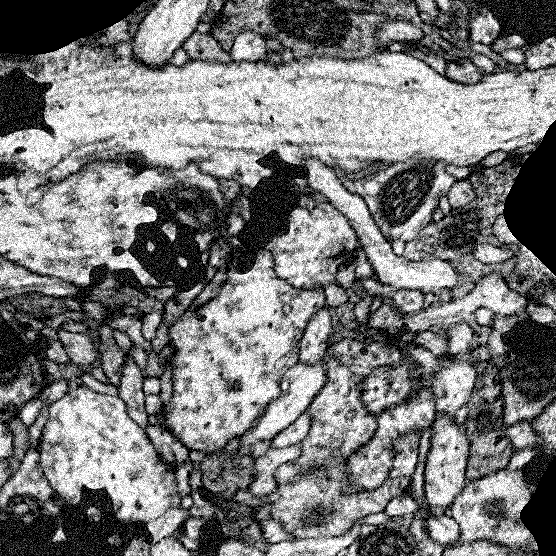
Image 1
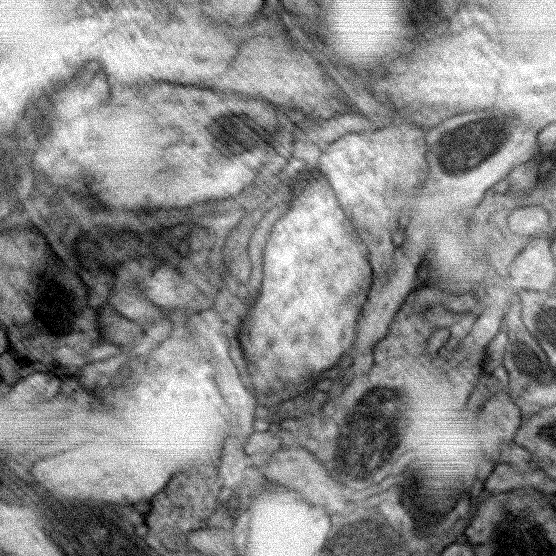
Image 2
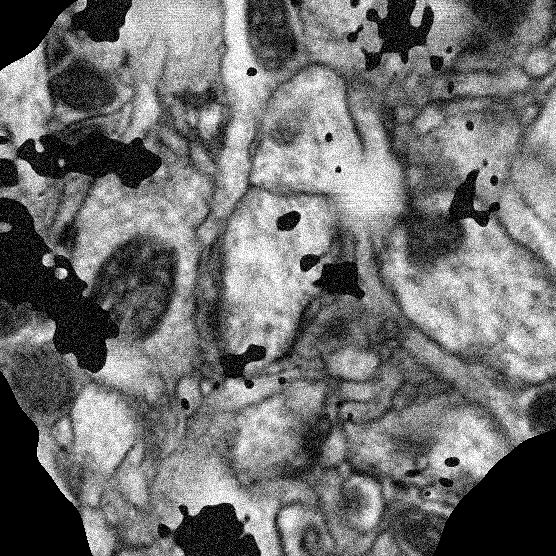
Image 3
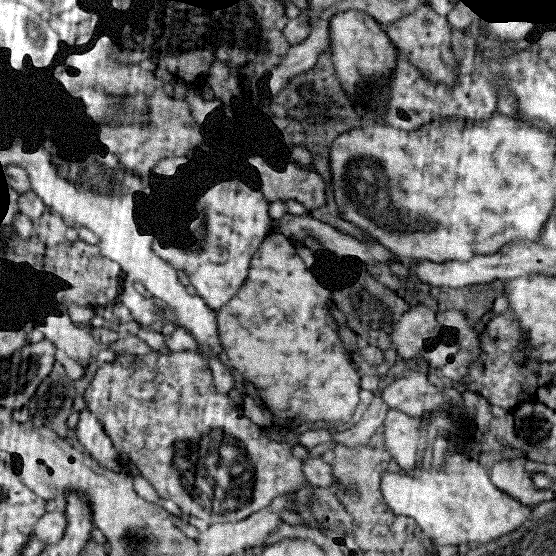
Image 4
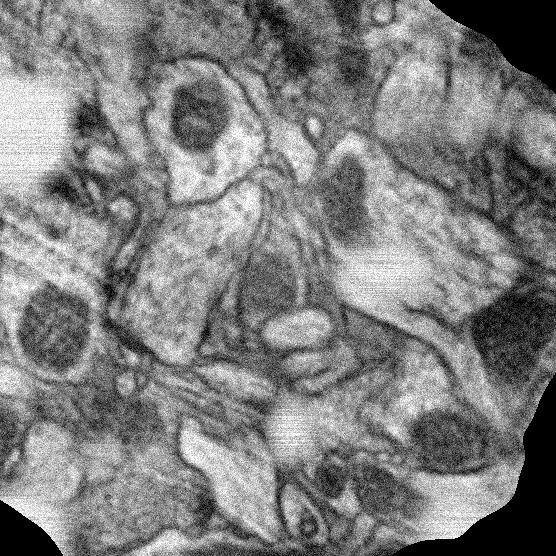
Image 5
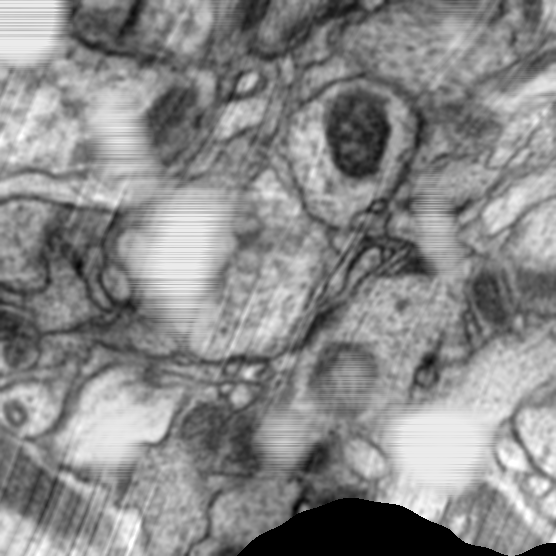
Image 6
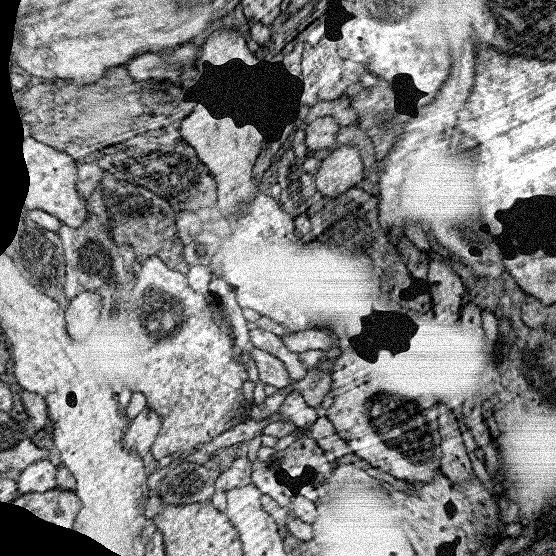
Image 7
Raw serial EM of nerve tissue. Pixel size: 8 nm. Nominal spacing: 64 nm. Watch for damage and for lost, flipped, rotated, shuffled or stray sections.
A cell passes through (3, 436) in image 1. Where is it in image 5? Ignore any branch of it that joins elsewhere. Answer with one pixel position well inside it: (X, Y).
(331, 481)

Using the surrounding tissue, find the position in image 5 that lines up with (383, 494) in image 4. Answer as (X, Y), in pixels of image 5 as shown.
(179, 440)

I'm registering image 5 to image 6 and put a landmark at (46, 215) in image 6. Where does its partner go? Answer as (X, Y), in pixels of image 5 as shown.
(402, 347)

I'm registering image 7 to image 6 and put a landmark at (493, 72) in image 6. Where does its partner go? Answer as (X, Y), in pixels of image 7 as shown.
(420, 551)

